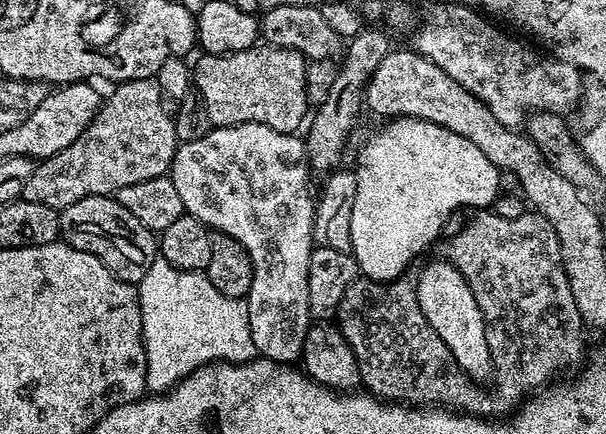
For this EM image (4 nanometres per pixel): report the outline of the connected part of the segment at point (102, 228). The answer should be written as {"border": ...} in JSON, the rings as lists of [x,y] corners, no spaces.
{"border":[[[105,195],[85,197],[59,211],[59,234],[62,242],[93,253],[121,281],[138,285],[141,277],[157,258],[156,236],[119,203],[118,198]]]}

